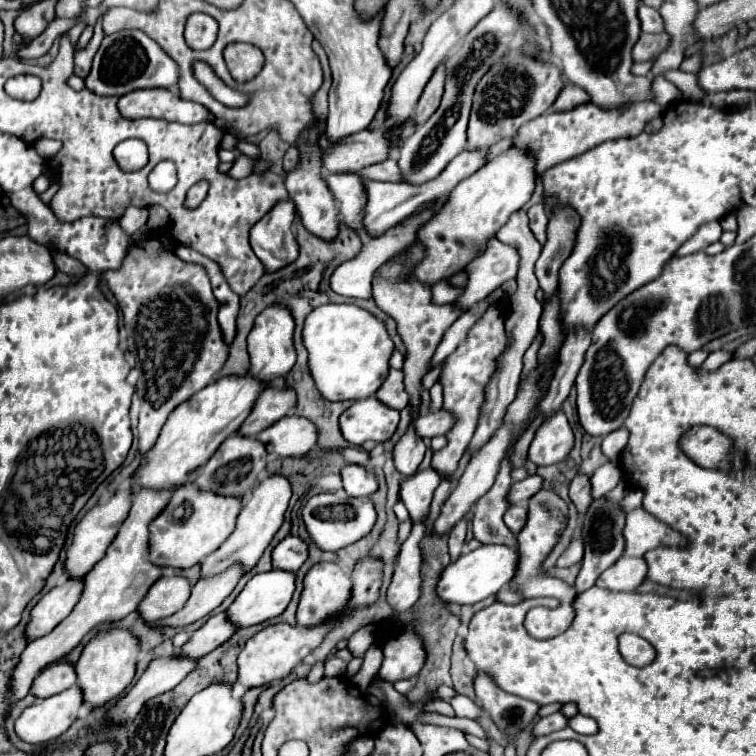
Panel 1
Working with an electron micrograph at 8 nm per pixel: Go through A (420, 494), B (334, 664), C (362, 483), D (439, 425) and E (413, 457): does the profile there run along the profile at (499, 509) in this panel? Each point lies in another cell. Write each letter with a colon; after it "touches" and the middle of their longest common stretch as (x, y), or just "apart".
A: apart
B: apart
C: apart
D: apart
E: apart

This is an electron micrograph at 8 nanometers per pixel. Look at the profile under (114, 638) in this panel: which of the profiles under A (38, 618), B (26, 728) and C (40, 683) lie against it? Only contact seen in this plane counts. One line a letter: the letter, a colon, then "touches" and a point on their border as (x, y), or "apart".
A: apart
B: touches (81, 692)
C: touches (75, 674)

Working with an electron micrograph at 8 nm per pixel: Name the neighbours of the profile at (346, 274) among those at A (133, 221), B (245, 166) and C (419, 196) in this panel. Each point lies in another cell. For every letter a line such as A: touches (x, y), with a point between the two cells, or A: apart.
A: apart
B: apart
C: touches (381, 235)

